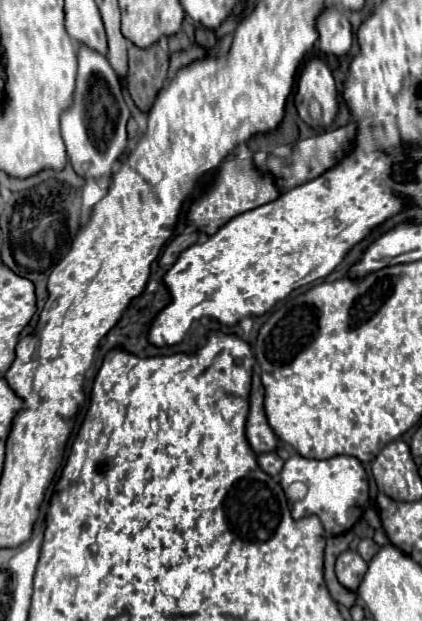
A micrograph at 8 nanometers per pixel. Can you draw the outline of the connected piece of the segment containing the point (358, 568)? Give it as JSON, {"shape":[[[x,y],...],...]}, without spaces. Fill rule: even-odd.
{"shape":[[[344,551],[336,559],[336,577],[346,589],[358,589],[364,573],[368,569],[368,563],[356,553],[356,551]]]}

